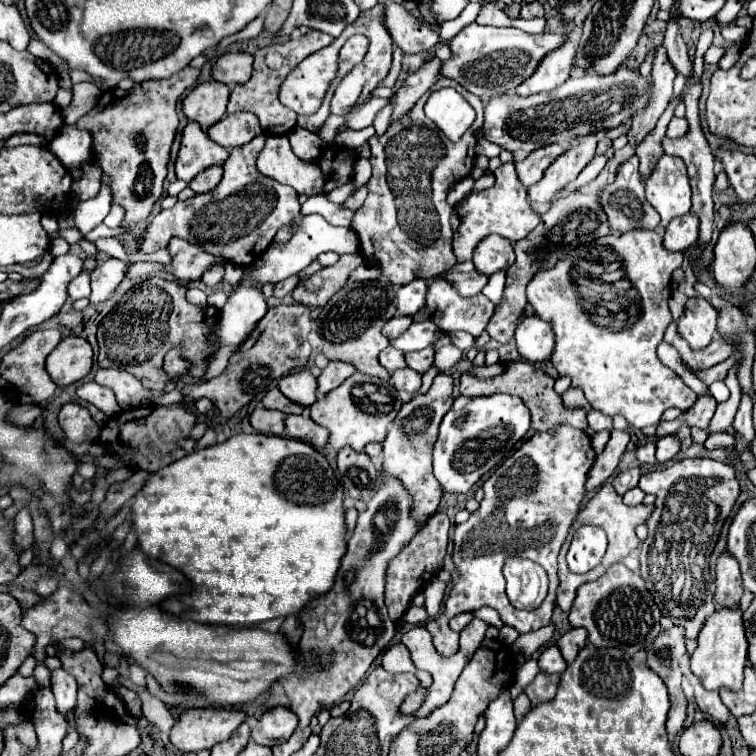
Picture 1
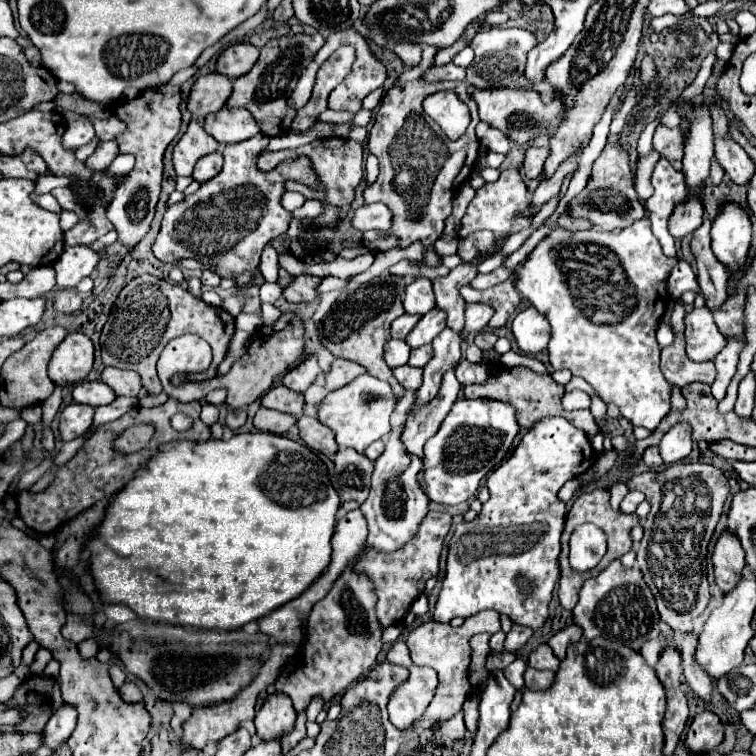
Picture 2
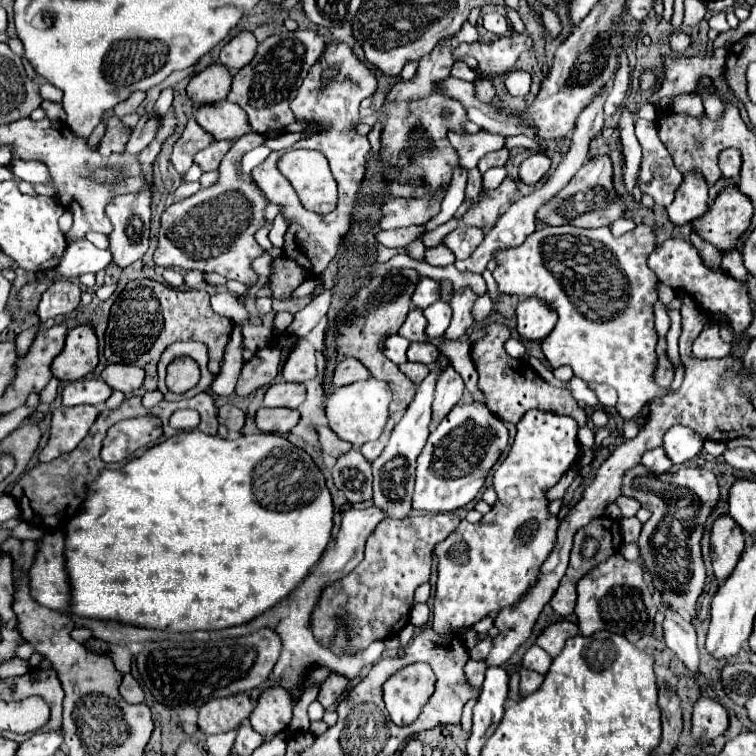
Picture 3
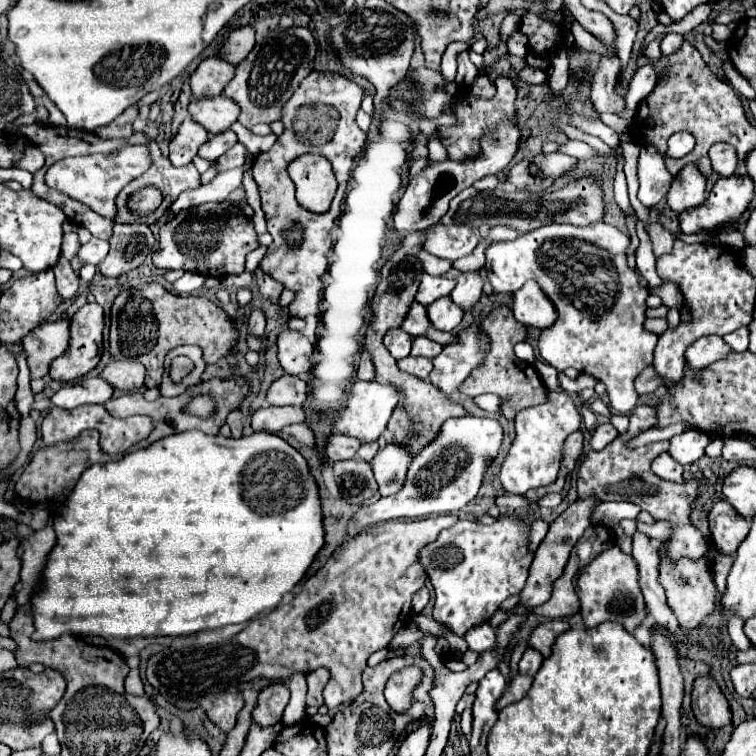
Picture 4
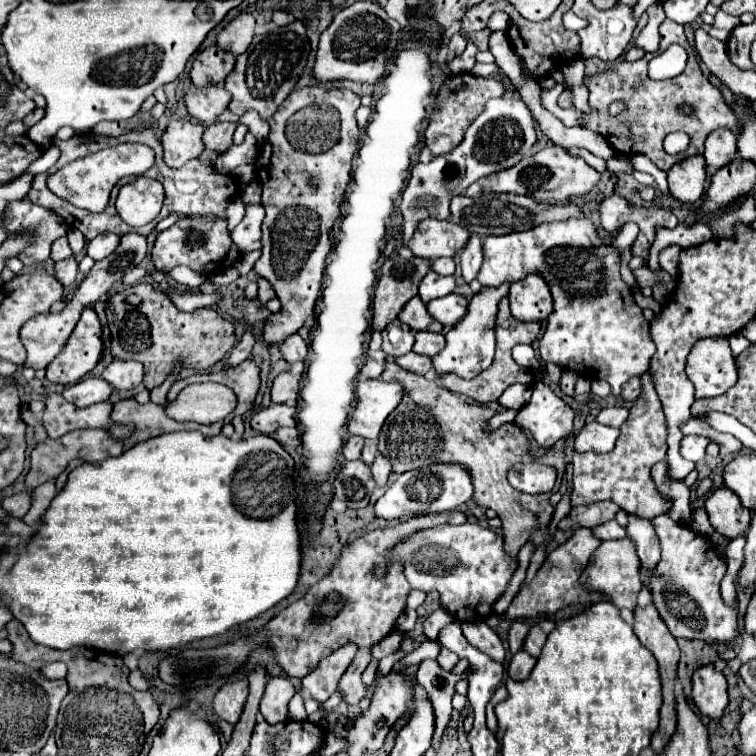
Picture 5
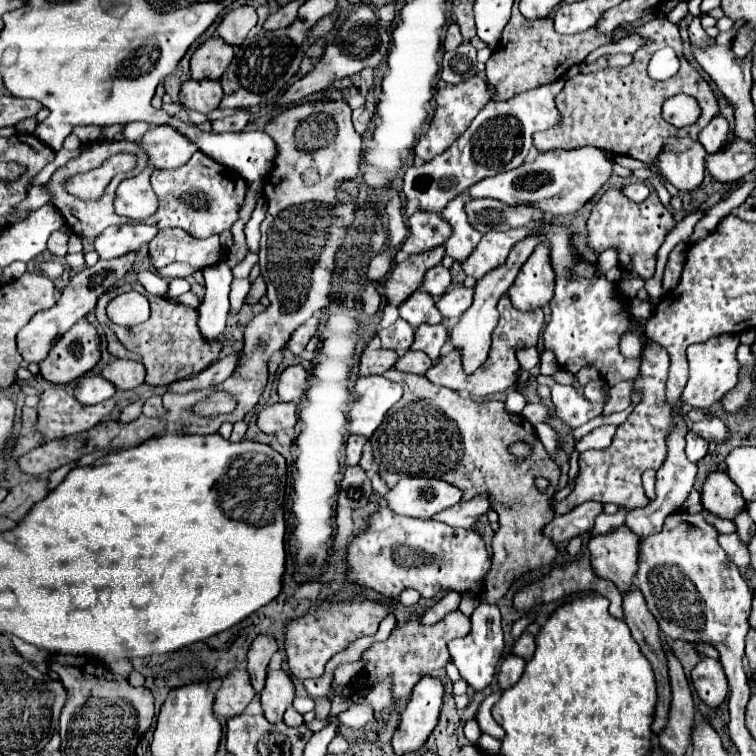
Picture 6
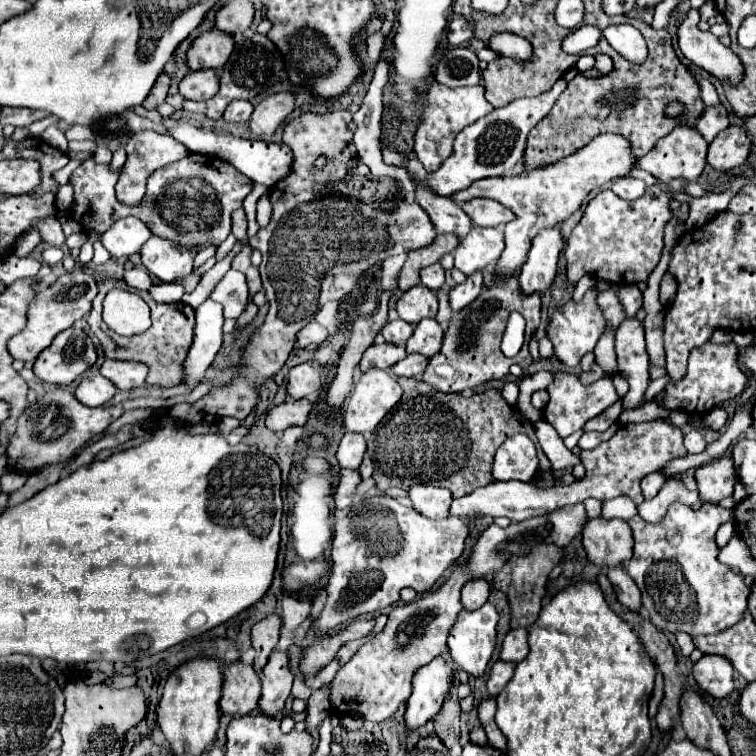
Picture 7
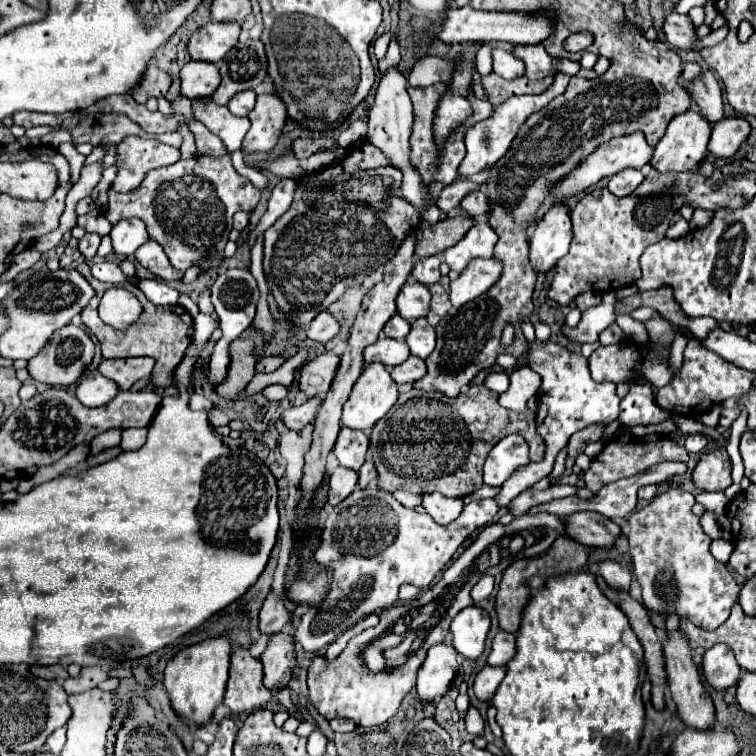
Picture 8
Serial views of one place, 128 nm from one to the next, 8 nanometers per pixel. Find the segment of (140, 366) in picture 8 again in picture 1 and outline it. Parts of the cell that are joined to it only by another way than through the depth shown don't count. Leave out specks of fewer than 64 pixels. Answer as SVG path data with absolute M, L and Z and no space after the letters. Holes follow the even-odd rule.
M108 368L108 370L98 370L96 378L98 384L108 386L114 390L118 404L122 410L132 410L138 408L142 404L142 400L150 400L156 405L170 405L181 403L181 390L184 387L183 383L178 383L176 388L169 392L159 395L156 392L146 390L138 378L134 378L132 374L128 374L126 370L116 370L116 368Z

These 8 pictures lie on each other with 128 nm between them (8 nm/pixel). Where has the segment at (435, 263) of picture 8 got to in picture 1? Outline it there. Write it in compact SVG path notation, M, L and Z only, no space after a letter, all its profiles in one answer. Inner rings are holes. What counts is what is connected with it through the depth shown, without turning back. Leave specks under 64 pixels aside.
M416 278L410 284L400 286L396 292L396 298L394 298L396 312L406 314L406 316L414 316L416 310L420 310L420 306L424 304L426 290L428 290L428 284L422 278Z

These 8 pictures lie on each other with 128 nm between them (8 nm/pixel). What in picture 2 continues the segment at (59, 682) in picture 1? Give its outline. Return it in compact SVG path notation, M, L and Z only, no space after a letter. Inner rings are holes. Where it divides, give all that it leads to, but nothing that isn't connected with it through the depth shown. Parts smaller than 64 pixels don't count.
M62 704L52 718L48 720L44 728L44 744L56 748L62 740L70 738L74 726L76 726L76 708L72 704Z

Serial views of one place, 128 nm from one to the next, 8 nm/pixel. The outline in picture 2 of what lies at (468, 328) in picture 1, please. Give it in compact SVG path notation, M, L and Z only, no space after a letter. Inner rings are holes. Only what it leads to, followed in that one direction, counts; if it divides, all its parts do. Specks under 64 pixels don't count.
M466 262L458 268L450 270L448 276L432 280L434 294L436 294L436 306L446 312L446 326L460 332L464 328L464 308L466 300L460 296L460 286L470 282L476 276L476 266L480 262Z

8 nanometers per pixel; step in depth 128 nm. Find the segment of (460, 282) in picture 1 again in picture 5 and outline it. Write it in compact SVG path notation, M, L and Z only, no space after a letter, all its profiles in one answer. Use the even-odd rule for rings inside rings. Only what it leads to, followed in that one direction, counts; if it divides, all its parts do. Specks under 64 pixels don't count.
M588 218L540 224L520 234L506 234L500 238L488 236L486 240L500 240L500 244L494 246L494 250L484 252L484 264L478 274L478 282L482 286L496 288L504 282L514 284L528 274L540 274L550 286L554 298L554 314L550 316L550 326L546 326L538 348L544 362L554 362L560 368L582 372L586 378L606 380L614 398L620 396L622 386L632 376L644 374L648 370L648 362L654 354L650 322L642 316L642 308L634 302L632 288L620 276L620 252L612 244L604 242Z

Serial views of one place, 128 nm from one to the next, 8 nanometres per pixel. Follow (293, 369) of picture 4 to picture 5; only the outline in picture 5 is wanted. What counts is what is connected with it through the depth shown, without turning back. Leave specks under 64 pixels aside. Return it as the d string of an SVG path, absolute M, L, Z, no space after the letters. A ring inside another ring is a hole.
M292 334L284 340L284 344L280 346L280 352L288 364L296 364L296 362L304 362L308 354L308 346L300 334Z

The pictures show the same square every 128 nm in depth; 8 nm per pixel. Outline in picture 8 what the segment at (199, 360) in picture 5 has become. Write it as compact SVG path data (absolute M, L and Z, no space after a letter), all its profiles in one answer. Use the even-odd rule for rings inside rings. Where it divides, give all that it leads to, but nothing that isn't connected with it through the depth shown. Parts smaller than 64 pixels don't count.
M126 284L128 290L132 290L136 294L136 298L142 302L144 306L144 314L140 318L140 322L136 326L130 326L126 332L120 332L120 330L114 330L112 326L104 324L100 318L98 318L98 302L90 302L84 312L82 312L82 322L90 328L90 332L98 338L100 342L100 348L102 348L102 356L108 356L108 354L126 354L126 358L132 358L132 356L150 356L156 360L156 366L152 371L151 382L152 386L158 386L158 388L166 388L166 386L172 386L174 384L174 378L172 378L172 372L176 370L176 366L182 362L184 354L186 354L186 348L190 346L192 342L192 334L194 334L194 320L192 316L188 314L188 310L184 306L154 306L138 286L134 284Z

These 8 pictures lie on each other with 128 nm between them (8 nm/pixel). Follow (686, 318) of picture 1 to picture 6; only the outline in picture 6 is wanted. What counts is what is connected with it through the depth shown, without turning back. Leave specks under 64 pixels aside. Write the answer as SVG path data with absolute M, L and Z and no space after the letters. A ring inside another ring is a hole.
M720 334L704 344L692 344L688 348L688 362L690 362L690 378L682 394L682 402L690 404L694 408L710 408L714 402L718 402L726 392L730 392L738 382L738 360L736 360L736 348L740 340L736 334Z

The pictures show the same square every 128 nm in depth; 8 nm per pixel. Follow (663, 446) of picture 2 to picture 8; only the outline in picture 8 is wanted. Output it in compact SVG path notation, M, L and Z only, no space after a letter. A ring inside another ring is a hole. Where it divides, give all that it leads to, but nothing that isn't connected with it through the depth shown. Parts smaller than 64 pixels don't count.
M688 434L684 446L690 454L700 454L708 448L708 438L704 434Z

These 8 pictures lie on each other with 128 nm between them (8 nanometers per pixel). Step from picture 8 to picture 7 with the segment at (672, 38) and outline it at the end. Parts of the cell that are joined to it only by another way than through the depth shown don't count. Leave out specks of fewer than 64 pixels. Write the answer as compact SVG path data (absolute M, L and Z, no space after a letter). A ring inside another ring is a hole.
M690 10L682 20L677 32L678 44L682 54L696 66L704 68L720 82L738 86L744 78L744 66L740 58L716 38L711 32L702 32L698 28L700 12Z

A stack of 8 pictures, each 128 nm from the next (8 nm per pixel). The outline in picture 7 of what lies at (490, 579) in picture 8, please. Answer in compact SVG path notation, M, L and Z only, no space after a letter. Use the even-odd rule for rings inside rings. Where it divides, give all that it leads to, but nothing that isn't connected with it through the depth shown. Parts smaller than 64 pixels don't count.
M478 578L472 580L472 582L468 582L468 584L462 588L462 598L460 598L464 610L476 610L476 608L480 608L482 604L486 604L490 591L491 586L484 578Z

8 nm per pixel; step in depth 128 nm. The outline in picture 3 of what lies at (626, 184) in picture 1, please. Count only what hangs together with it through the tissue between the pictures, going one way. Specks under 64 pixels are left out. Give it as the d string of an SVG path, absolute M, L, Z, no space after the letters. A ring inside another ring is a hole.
M608 154L596 156L592 162L584 164L578 174L572 178L544 210L540 210L538 218L548 222L550 226L562 226L562 224L572 224L580 228L600 228L600 226L610 226L614 220L622 218L626 214L624 200L616 194L614 184L612 184L612 160Z

